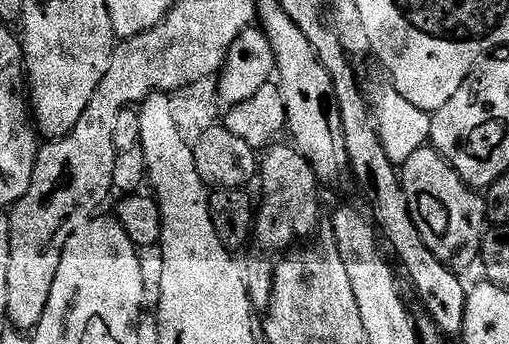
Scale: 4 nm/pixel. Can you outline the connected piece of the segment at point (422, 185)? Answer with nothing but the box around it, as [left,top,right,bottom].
[400,144,488,272]

